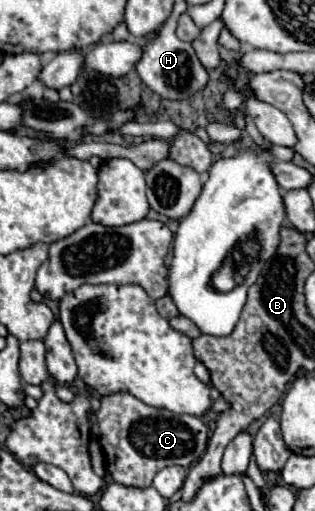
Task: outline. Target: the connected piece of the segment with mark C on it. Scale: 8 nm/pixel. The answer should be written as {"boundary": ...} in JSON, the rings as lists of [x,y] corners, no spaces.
{"boundary":[[[117,392],[101,398],[99,408],[99,442],[105,452],[109,476],[129,488],[147,488],[155,472],[167,466],[191,466],[207,448],[209,428],[201,418],[175,414],[165,408],[153,408],[129,392]]]}

